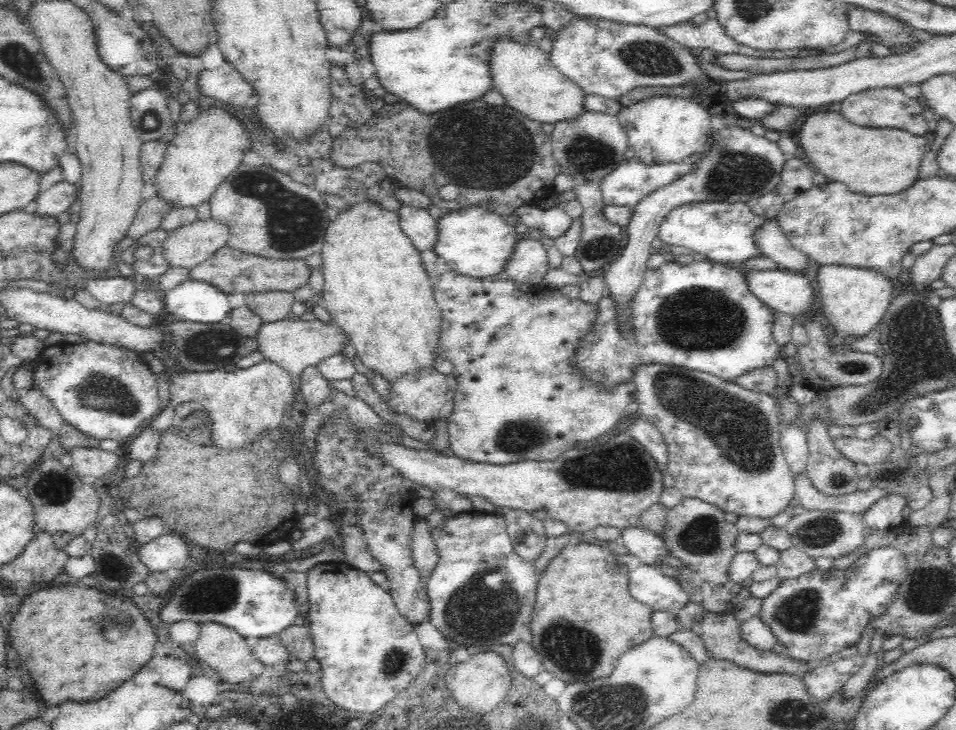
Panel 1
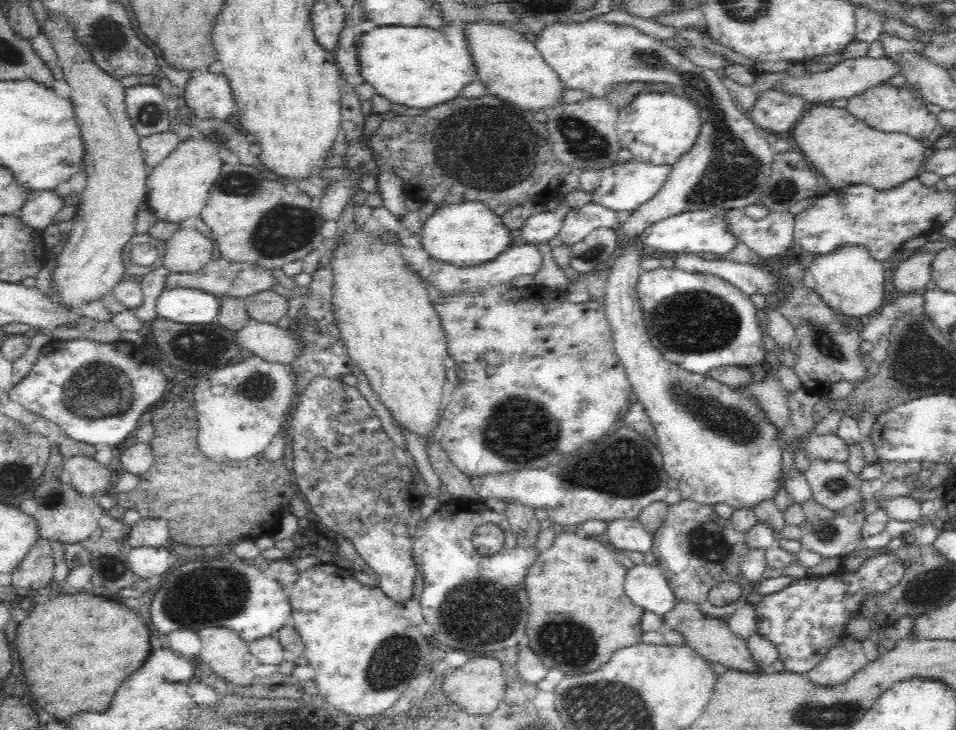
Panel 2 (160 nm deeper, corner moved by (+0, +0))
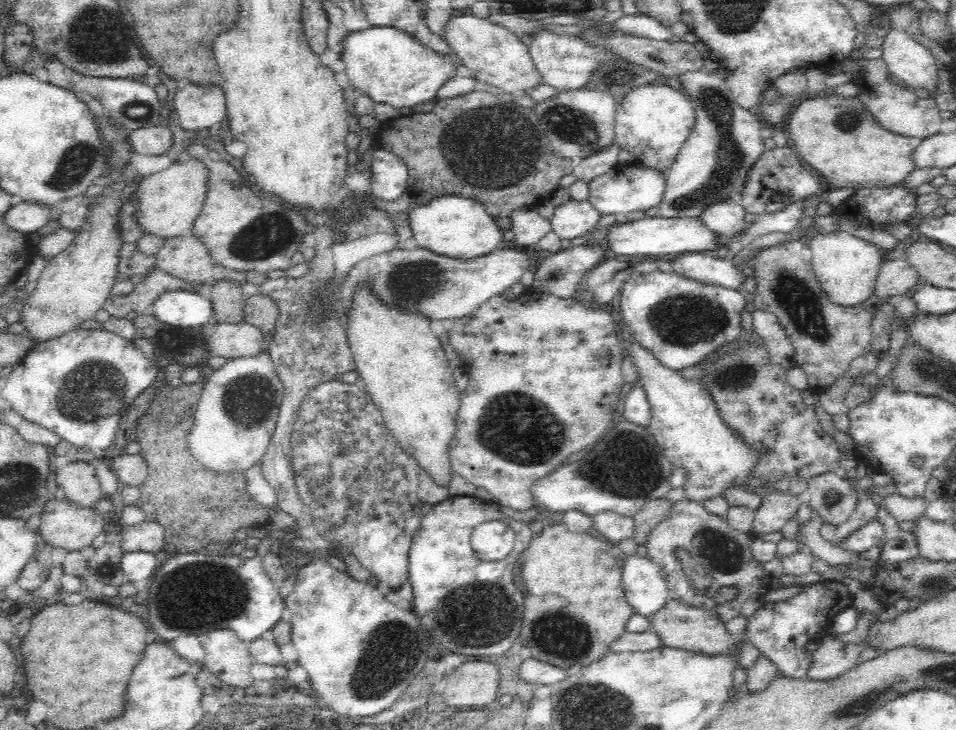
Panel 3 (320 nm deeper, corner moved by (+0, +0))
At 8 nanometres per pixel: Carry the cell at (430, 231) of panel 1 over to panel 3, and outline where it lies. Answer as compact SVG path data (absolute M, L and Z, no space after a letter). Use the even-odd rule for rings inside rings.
M372 149L371 192L373 198L394 202L406 191L408 169L399 156L384 149Z

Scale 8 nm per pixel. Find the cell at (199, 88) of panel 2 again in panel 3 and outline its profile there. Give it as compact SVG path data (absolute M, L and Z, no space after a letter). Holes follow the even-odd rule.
M190 82L177 90L173 103L180 125L186 130L208 129L227 119L226 99L220 83Z

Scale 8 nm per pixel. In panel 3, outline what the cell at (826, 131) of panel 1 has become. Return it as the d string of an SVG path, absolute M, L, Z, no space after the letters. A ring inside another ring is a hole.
M831 91L802 100L787 126L793 148L803 162L838 188L901 184L916 168L915 138L884 130L855 97L844 98Z

